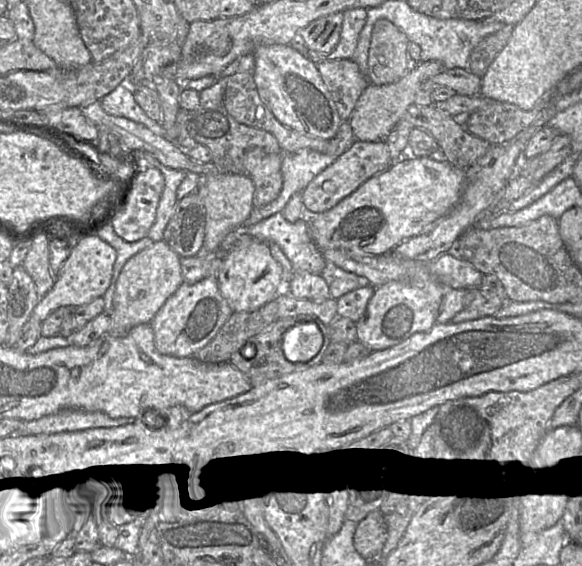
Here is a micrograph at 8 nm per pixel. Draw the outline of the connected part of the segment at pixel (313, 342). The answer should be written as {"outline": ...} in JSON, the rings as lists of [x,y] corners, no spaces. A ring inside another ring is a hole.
{"outline":[[[300,321],[284,333],[281,348],[288,361],[306,363],[319,354],[323,335],[317,327],[317,321]]]}

